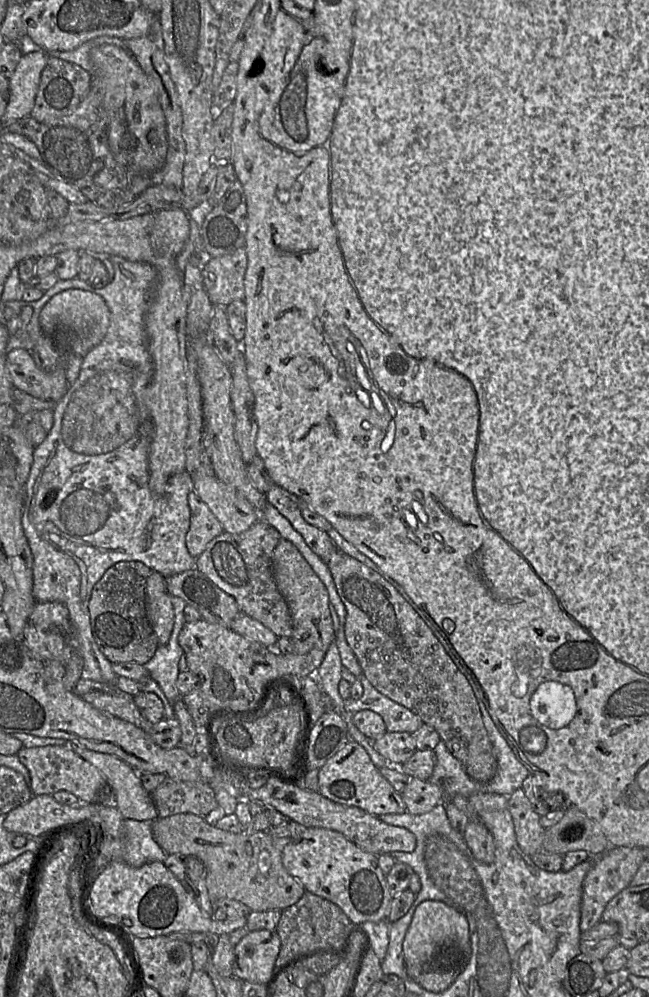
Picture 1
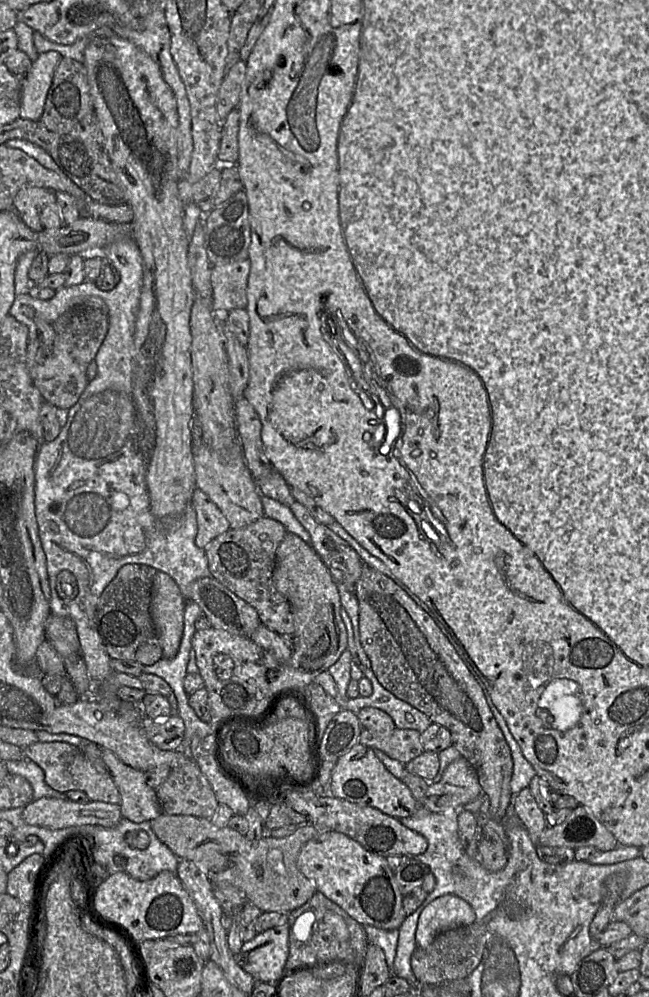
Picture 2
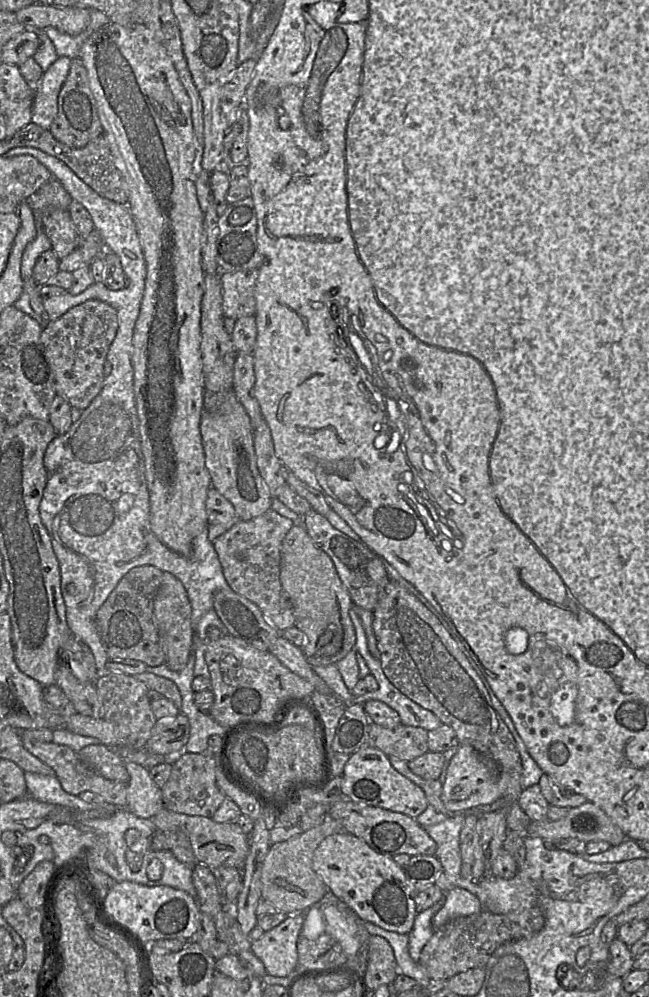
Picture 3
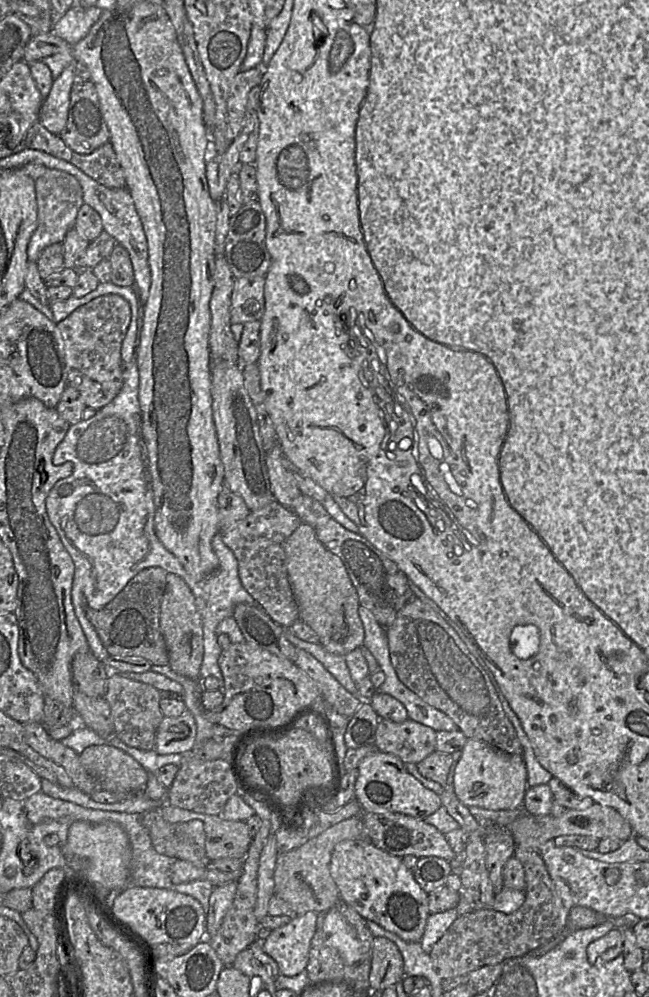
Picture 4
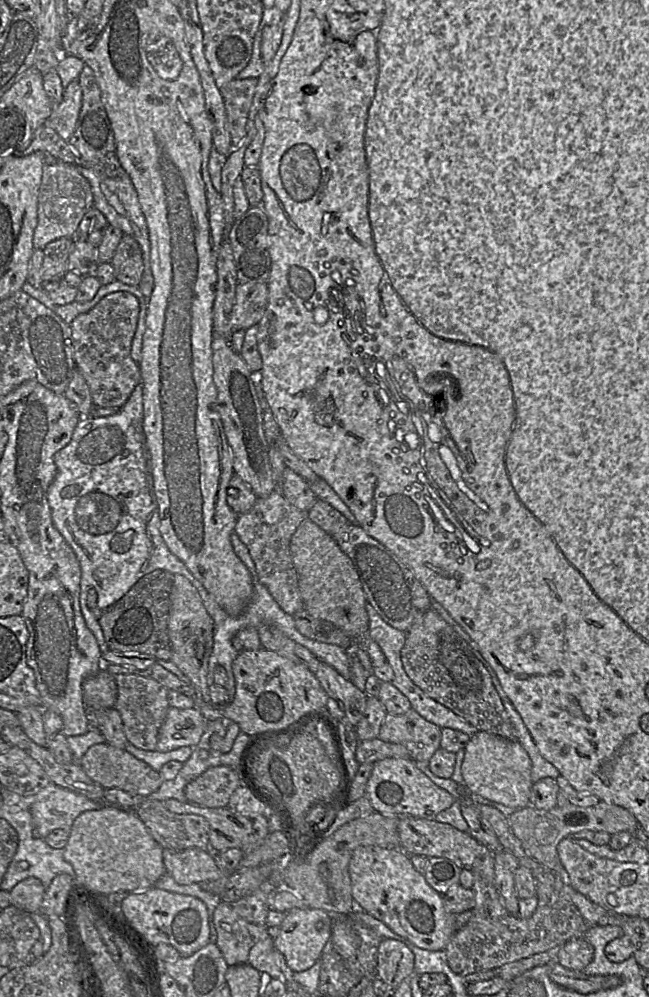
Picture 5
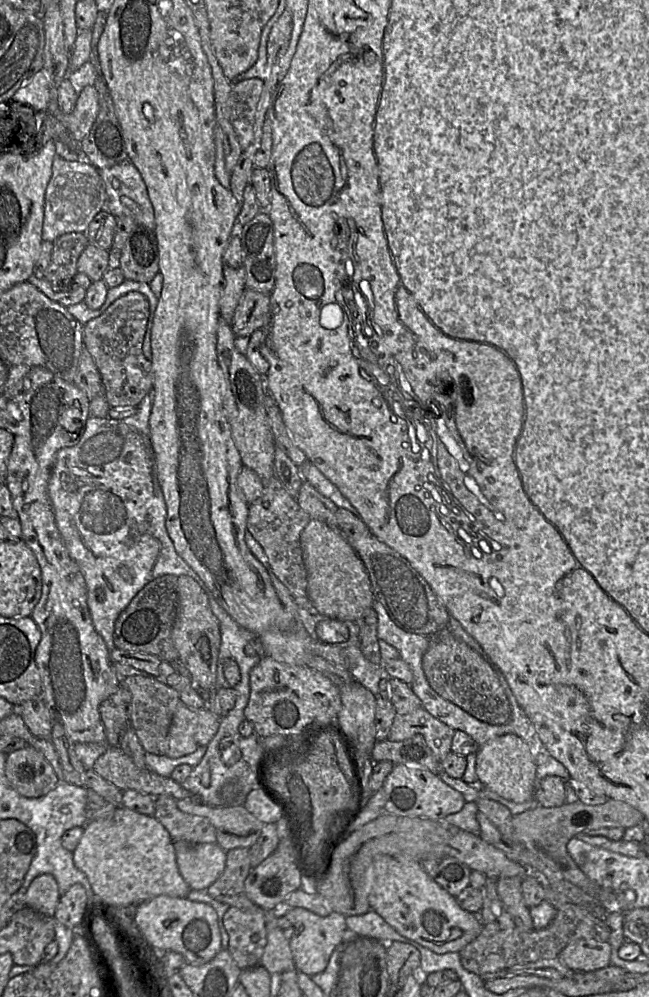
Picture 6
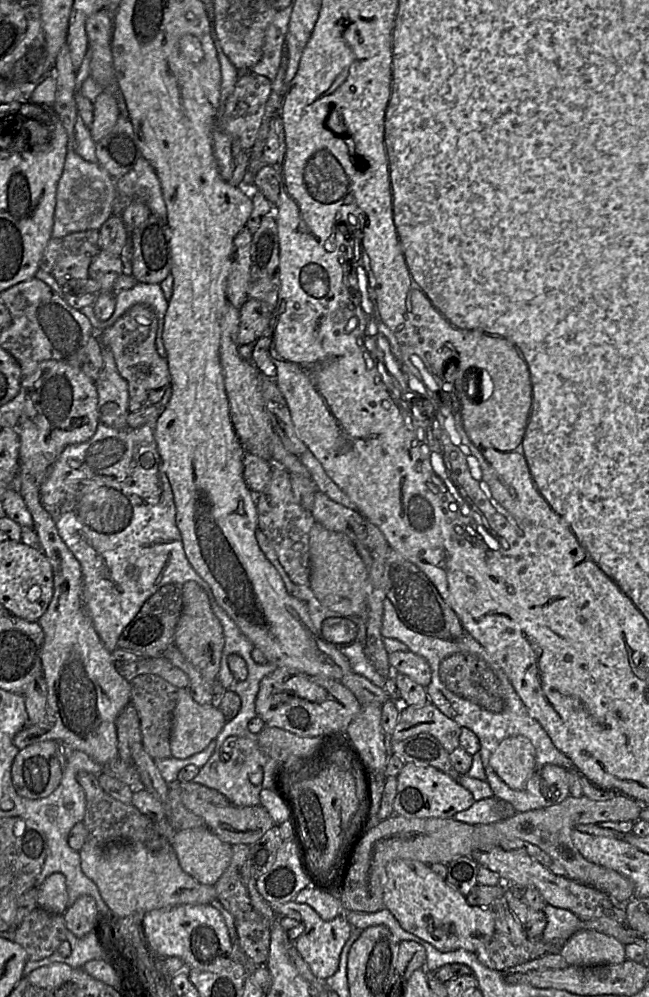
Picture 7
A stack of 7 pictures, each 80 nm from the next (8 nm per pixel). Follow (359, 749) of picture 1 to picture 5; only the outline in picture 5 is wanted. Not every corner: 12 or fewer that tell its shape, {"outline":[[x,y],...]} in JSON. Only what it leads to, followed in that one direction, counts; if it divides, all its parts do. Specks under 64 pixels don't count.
{"outline":[[413,760],[373,763],[365,796],[383,815],[434,819],[456,802]]}

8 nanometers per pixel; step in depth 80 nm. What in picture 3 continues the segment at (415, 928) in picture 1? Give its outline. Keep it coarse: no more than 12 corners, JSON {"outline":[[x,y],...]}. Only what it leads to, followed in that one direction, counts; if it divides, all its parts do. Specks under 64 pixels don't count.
{"outline":[[465,889],[445,892],[433,915],[436,930],[451,920],[471,916],[481,903]]}

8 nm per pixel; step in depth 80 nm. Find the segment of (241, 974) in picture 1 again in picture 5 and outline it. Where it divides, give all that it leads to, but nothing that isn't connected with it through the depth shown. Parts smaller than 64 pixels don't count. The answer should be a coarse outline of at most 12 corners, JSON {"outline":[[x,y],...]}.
{"outline":[[292,909],[274,937],[293,972],[319,962],[336,917]]}

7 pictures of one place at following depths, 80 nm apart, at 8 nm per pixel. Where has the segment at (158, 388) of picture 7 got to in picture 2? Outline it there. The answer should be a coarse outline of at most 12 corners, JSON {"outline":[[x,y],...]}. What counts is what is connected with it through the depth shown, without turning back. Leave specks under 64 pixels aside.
{"outline":[[75,308],[52,323],[50,351],[26,363],[45,403],[68,410],[88,383],[107,313]]}

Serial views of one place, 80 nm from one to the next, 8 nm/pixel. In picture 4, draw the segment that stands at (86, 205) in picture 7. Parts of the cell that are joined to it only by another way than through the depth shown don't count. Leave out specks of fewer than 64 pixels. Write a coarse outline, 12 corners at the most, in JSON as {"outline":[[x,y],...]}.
{"outline":[[48,169],[35,182],[38,226],[29,263],[74,228],[83,201],[73,175]]}

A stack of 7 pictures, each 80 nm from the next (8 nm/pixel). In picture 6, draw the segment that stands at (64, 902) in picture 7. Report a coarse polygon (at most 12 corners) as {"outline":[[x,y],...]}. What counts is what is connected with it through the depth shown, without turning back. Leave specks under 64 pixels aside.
{"outline":[[54,876],[29,884],[25,907],[53,917],[62,895]]}

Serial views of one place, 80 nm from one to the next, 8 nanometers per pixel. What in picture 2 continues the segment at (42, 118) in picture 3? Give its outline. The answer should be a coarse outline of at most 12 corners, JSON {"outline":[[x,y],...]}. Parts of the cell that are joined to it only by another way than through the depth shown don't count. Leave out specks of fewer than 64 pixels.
{"outline":[[43,53],[21,81],[19,119],[40,121],[62,59]]}

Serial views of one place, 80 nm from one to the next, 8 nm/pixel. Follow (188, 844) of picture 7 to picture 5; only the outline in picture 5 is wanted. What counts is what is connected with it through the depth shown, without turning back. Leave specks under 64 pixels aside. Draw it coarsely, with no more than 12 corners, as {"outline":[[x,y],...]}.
{"outline":[[164,850],[167,873],[180,885],[223,876],[211,850]]}

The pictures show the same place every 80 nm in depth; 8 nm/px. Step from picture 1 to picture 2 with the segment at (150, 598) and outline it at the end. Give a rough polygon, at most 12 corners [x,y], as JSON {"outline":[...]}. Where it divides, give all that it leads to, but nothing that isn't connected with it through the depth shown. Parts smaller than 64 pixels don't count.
{"outline":[[167,573],[150,608],[165,658],[179,651],[186,601]]}

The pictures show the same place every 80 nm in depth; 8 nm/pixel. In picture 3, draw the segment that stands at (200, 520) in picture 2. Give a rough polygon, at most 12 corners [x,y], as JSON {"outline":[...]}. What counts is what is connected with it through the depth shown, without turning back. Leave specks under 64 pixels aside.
{"outline":[[208,491],[208,539],[212,543],[240,521],[233,504]]}

